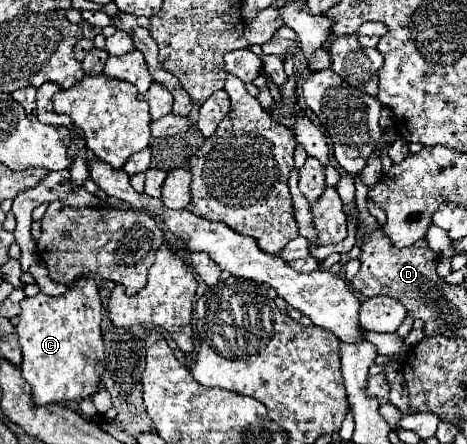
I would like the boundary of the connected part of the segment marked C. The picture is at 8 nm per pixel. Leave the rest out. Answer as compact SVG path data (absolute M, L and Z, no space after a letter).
M92 277L78 279L74 287L58 297L38 293L36 297L26 297L24 301L20 301L20 315L16 325L24 355L20 371L22 377L32 385L32 397L36 405L68 401L76 403L76 399L92 397L100 415L104 415L112 407L110 393L104 387L98 389L104 373L100 319L102 301L98 295L98 285Z

